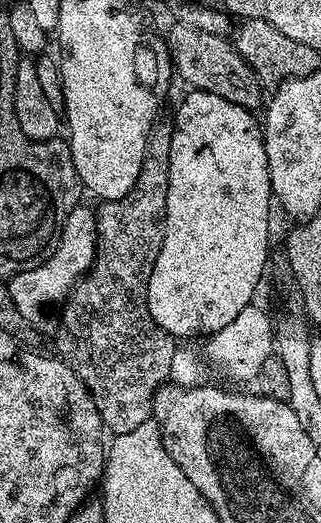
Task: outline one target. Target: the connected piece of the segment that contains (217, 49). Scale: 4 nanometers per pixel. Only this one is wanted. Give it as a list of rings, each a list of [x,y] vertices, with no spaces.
[[[177,22],[172,26],[168,34],[165,33],[164,41],[178,78],[180,76],[195,91],[217,94],[218,97],[251,112],[257,111],[263,105],[263,83],[257,79],[256,72],[238,54],[231,41],[224,36],[210,34]]]

